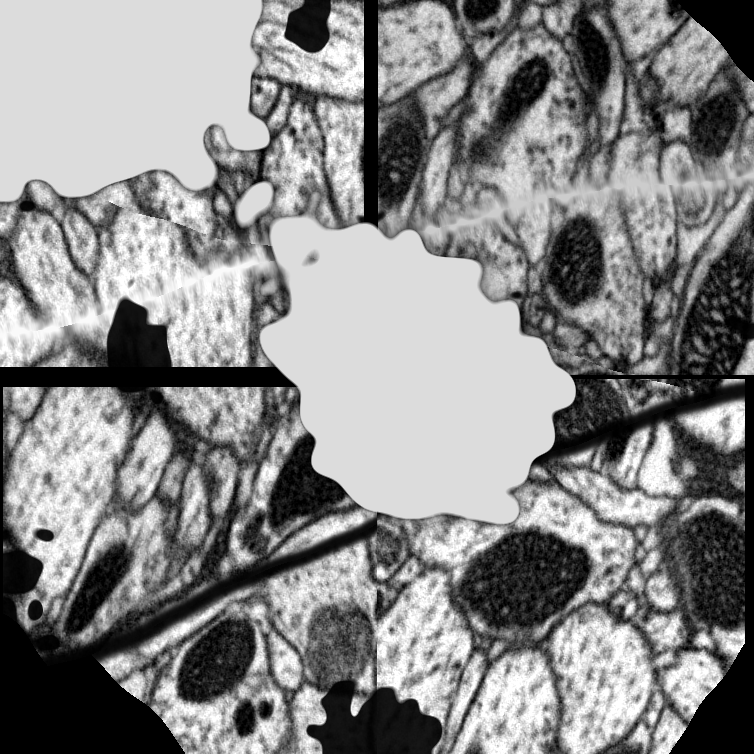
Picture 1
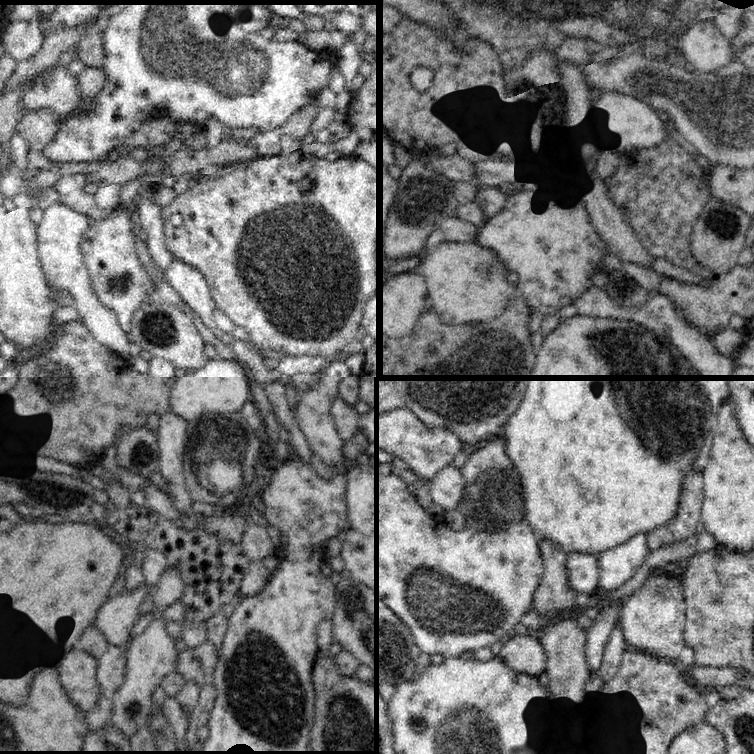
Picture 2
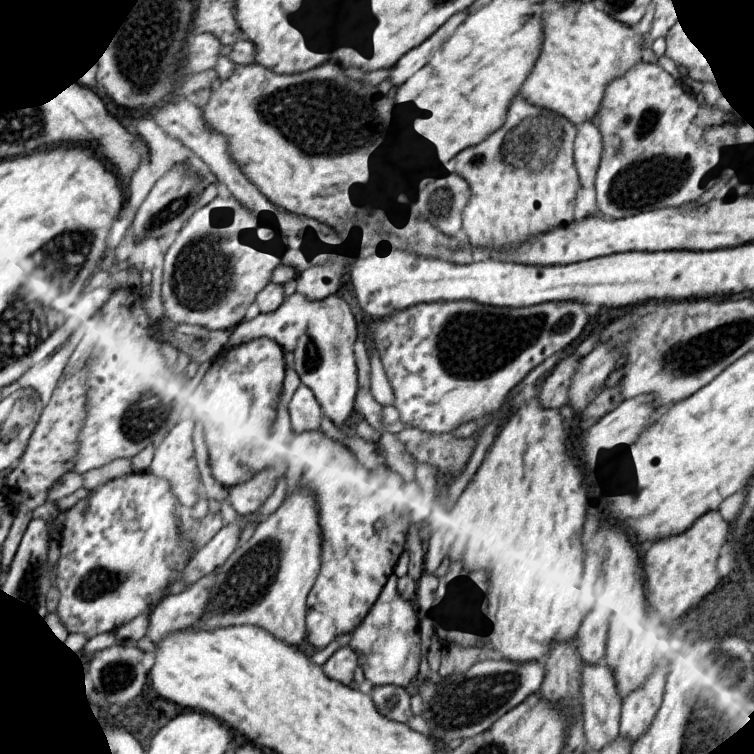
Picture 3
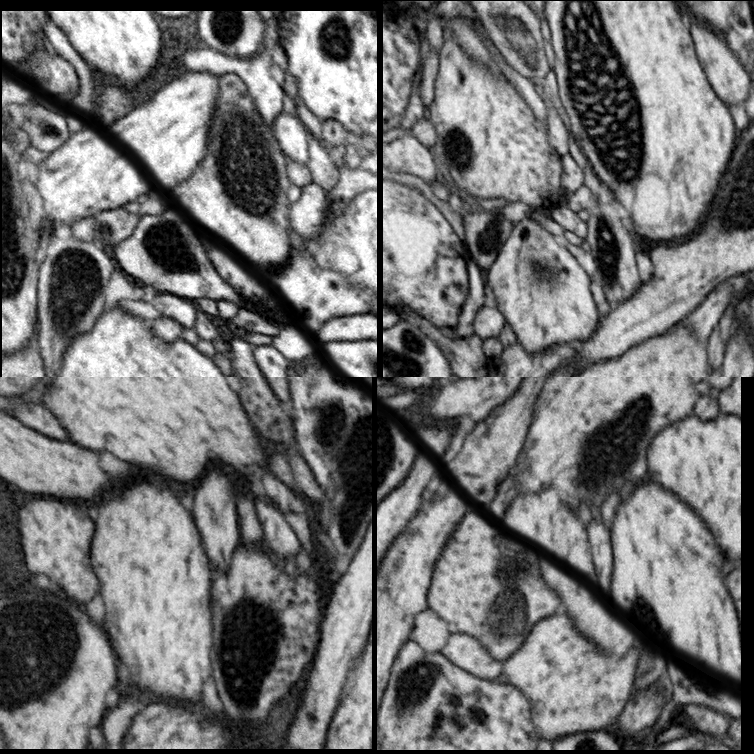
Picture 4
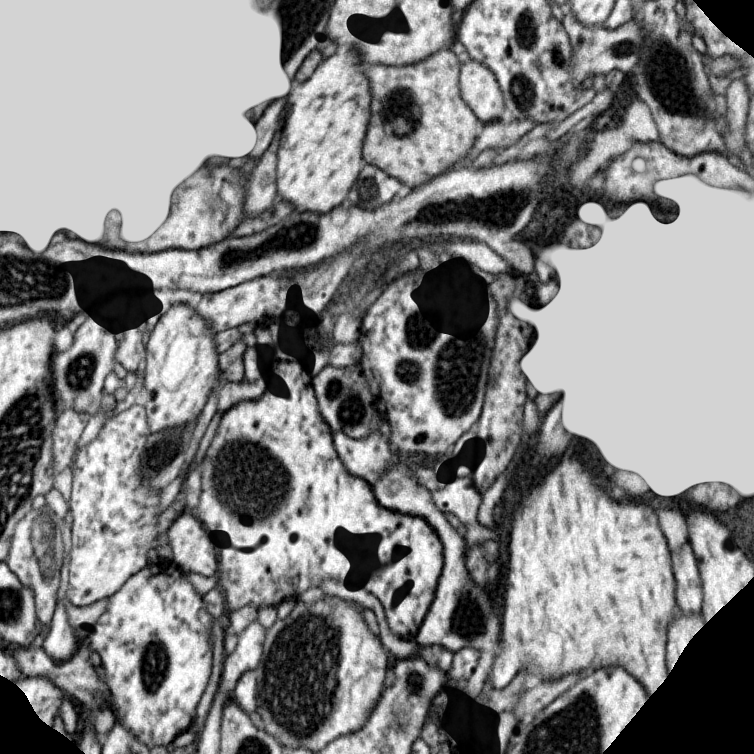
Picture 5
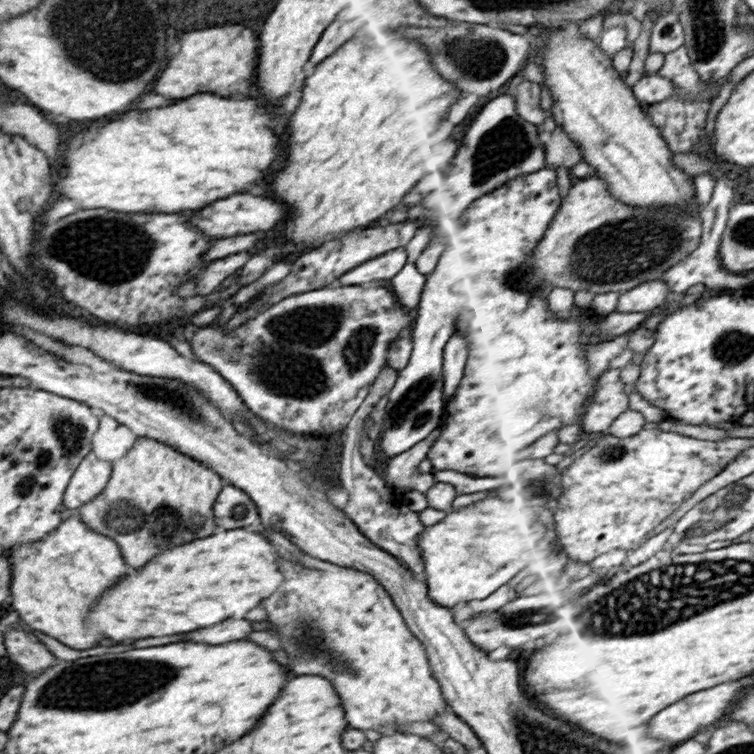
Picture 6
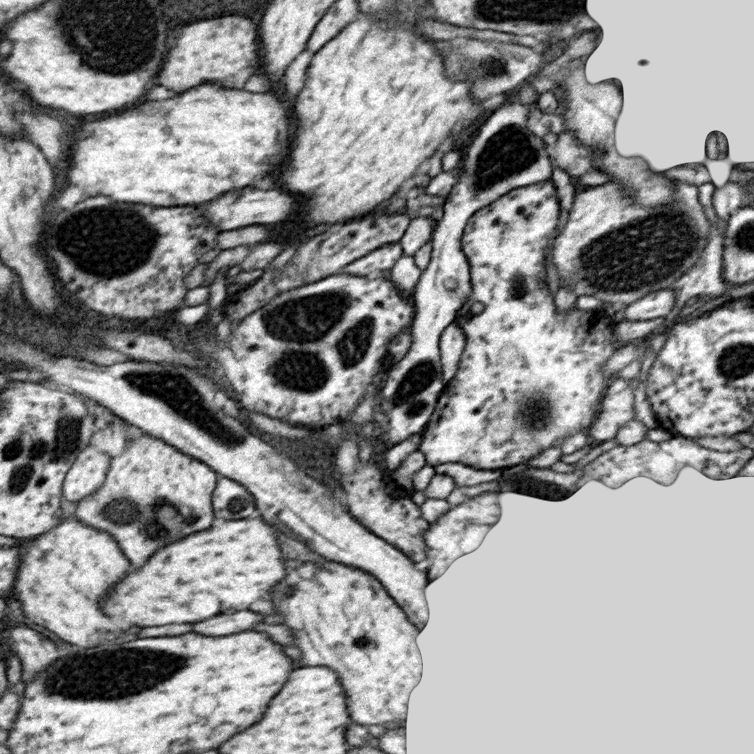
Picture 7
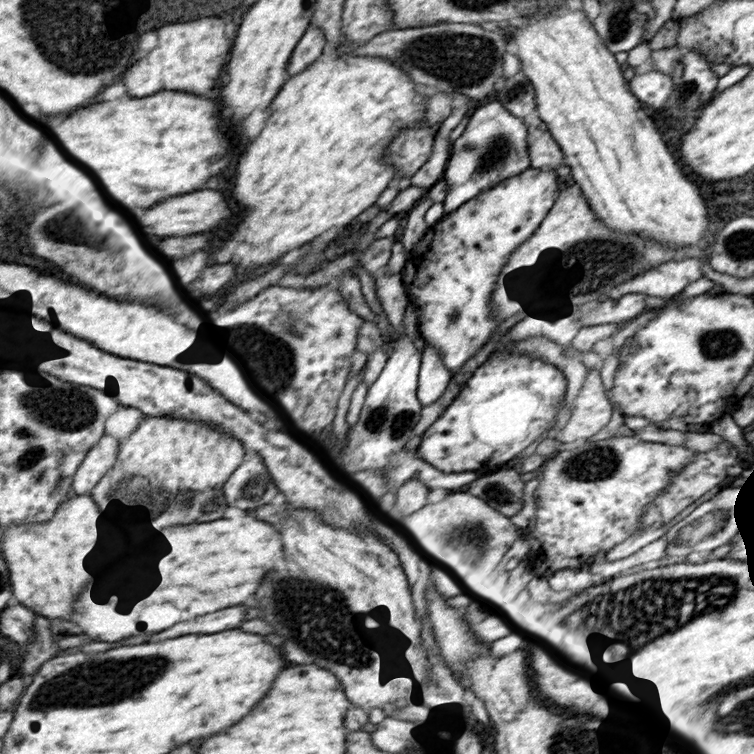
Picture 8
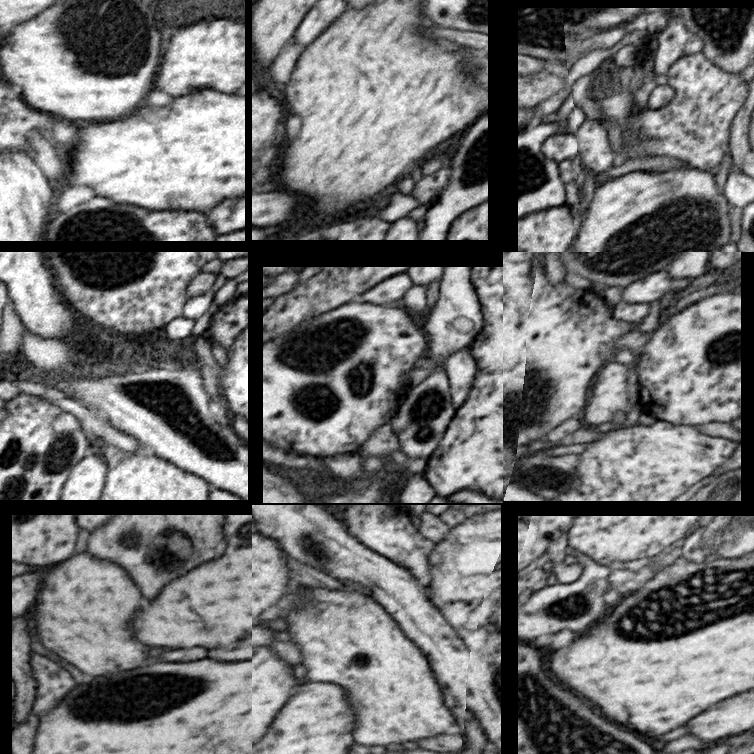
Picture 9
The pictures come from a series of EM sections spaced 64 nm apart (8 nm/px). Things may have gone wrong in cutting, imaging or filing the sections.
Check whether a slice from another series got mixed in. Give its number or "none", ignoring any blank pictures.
2

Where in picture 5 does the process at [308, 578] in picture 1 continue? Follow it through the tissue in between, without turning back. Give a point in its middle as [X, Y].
[441, 128]

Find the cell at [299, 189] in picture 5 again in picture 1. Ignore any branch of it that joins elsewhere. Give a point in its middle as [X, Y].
[415, 656]

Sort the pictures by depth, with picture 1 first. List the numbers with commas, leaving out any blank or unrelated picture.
1, 3, 8, 4, 6, 7, 9, 5

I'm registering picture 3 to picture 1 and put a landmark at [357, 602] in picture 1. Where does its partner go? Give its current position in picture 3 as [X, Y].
[499, 178]

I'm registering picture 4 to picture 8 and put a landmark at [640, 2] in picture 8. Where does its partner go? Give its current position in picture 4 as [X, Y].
[16, 106]

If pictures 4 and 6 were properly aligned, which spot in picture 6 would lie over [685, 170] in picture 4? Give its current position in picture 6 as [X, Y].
[590, 695]

